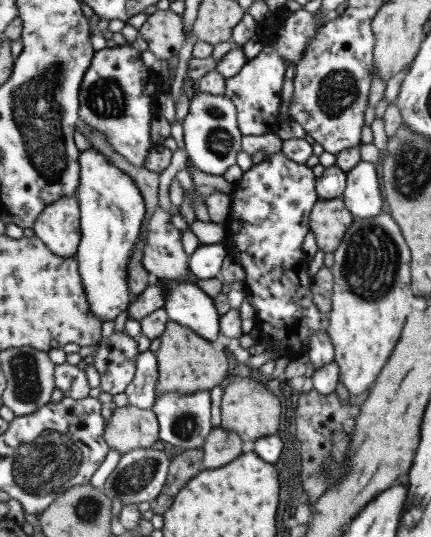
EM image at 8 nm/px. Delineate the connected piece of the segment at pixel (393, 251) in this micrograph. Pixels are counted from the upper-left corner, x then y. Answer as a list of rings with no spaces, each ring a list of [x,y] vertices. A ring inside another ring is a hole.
[[[380,212],[372,217],[353,217],[332,255],[332,308],[325,332],[333,345],[339,382],[349,393],[358,395],[368,390],[387,362],[410,313],[410,253],[392,216]]]

